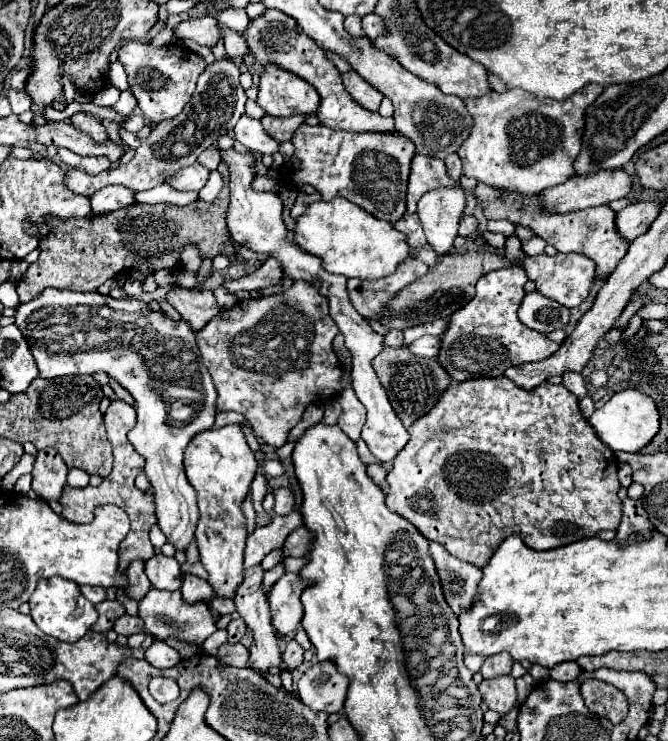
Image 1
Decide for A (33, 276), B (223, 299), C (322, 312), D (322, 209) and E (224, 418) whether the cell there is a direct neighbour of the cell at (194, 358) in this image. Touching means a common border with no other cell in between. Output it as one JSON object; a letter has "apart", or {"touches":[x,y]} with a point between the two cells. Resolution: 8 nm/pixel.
{"A":{"touches":[34,298]},"B":"apart","C":{"touches":[208,371]},"D":"apart","E":{"touches":[214,420]}}

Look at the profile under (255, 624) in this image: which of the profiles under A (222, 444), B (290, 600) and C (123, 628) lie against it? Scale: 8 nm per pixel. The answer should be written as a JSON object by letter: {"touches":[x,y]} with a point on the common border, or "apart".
{"A":{"touches":[239,585]},"B":{"touches":[270,616]},"C":"apart"}

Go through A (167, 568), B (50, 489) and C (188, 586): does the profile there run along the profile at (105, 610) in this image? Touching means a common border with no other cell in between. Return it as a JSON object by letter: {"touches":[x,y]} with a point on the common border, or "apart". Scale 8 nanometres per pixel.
{"A":"apart","B":"apart","C":"apart"}

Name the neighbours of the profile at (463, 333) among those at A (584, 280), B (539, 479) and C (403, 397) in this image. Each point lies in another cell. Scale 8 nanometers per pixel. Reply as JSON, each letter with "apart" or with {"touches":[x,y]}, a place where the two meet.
{"A":{"touches":[524,271]},"B":{"touches":[477,377]},"C":{"touches":[444,369]}}

